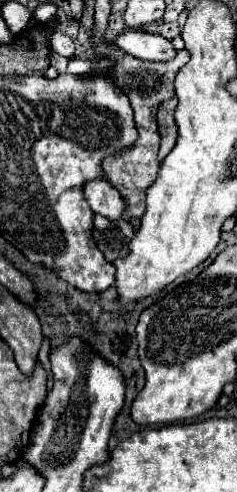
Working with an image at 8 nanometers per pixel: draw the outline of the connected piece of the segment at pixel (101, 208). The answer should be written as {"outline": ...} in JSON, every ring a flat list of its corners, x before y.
{"outline":[[93,179,83,185,83,195,93,209,93,213,105,215,109,219,119,219,125,209,119,191,107,179]]}

